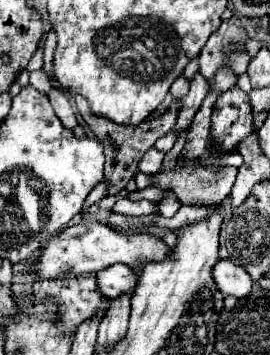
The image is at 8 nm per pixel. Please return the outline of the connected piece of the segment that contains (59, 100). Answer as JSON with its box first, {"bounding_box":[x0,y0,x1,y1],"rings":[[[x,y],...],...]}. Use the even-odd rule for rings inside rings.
{"bounding_box":[48,88,78,130],"rings":[[[52,88],[52,90],[48,92],[48,98],[50,98],[50,102],[52,102],[52,106],[54,106],[56,116],[60,118],[60,122],[62,122],[66,128],[74,130],[74,128],[78,126],[78,120],[76,120],[76,114],[74,114],[72,106],[70,106],[68,96],[62,94],[58,88]]]}

